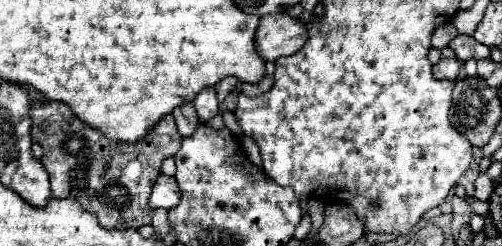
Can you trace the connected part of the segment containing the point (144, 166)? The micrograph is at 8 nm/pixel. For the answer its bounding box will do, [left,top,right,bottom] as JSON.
[30,101,182,229]

